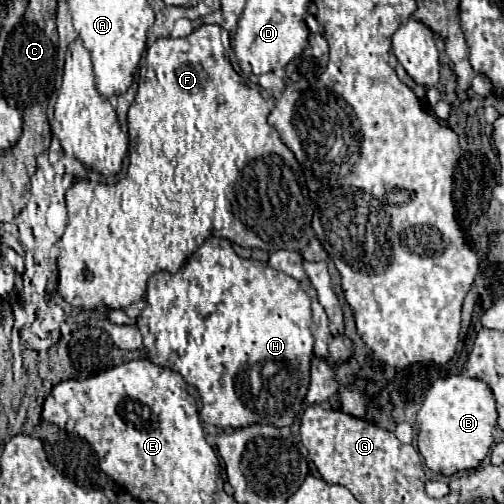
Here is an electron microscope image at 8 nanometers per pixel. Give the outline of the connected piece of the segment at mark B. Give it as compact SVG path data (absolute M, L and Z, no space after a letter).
M465 375L437 379L417 413L417 447L425 465L445 477L477 469L493 445L491 423L497 423L495 409L493 393L483 381Z

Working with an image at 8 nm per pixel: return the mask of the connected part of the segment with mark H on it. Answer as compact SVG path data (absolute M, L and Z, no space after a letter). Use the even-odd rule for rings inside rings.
M213 235L213 237L205 239L205 243L187 259L187 263L177 273L169 273L169 271L155 273L148 281L145 301L147 301L147 305L141 311L141 315L137 317L137 327L143 335L145 353L155 365L169 367L169 369L181 373L185 383L197 387L201 403L203 403L203 407L199 411L203 423L215 425L217 429L239 429L239 427L249 427L249 425L255 425L255 423L275 425L275 427L289 427L295 421L295 417L299 415L299 411L303 407L307 389L309 389L309 363L311 363L311 357L313 357L313 335L311 335L311 329L309 329L309 325L311 325L311 299L303 291L303 287L297 279L285 275L283 271L273 269L265 261L239 257L233 251L229 239ZM157 345L163 351L163 357L155 357L155 347Z

